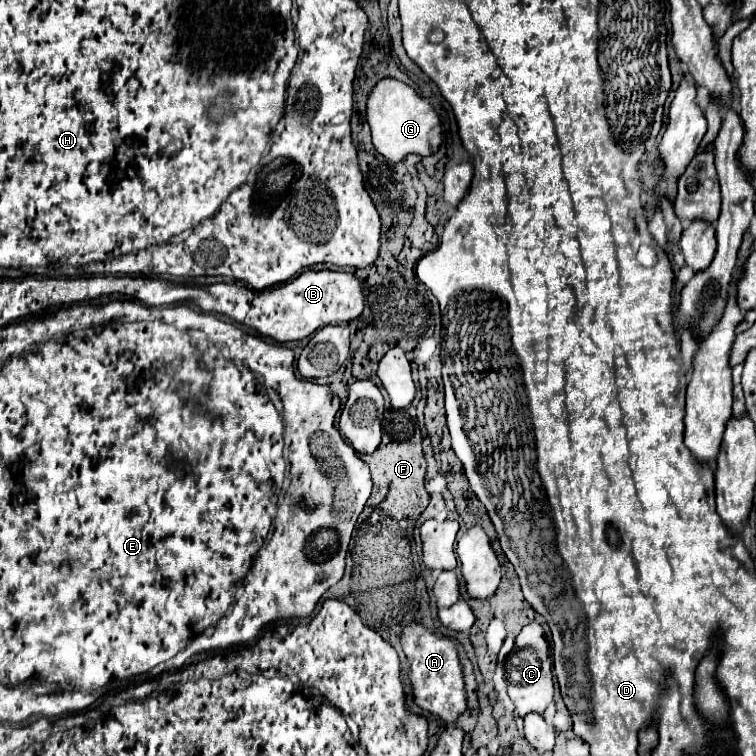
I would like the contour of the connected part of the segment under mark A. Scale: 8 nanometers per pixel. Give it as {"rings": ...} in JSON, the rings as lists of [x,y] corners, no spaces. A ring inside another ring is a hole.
{"rings":[[[412,624],[404,630],[402,648],[410,662],[410,682],[416,704],[446,722],[456,722],[458,714],[466,710],[466,694],[462,680],[462,666],[458,662],[456,642],[450,638],[438,638],[422,624]]]}

